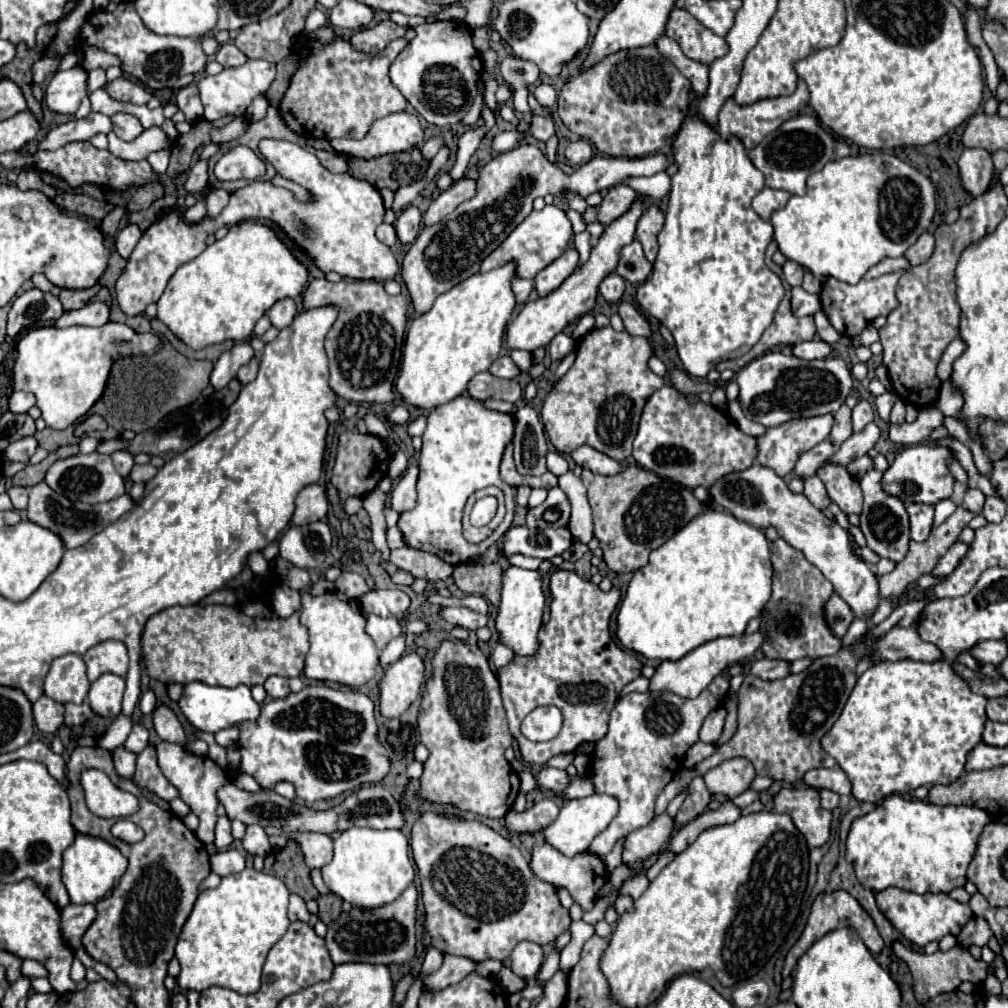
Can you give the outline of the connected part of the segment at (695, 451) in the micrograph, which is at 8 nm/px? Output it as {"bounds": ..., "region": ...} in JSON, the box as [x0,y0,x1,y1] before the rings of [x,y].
{"bounds":[632,385,756,489],"region":[[[664,385],[648,399],[632,451],[632,457],[640,467],[682,483],[688,489],[710,489],[724,475],[748,469],[756,455],[756,437],[746,435],[730,415],[710,403],[688,403],[688,399],[672,385]]]}

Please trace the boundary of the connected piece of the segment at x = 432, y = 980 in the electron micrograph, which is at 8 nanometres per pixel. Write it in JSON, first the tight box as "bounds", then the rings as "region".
{"bounds":[422,955,476,993],"region":[[[444,955],[442,967],[422,979],[424,989],[432,991],[432,993],[442,991],[452,983],[460,983],[468,973],[474,971],[474,967],[476,967],[476,963],[472,963],[470,959],[456,957],[456,955]]]}

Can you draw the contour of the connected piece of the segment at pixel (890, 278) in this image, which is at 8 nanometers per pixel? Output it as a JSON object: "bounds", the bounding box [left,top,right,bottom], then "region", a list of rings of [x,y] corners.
{"bounds":[820,257,912,337],"region":[[[888,257],[888,259],[880,261],[876,267],[872,267],[872,275],[862,277],[862,281],[858,285],[848,285],[848,283],[842,283],[842,281],[828,277],[826,283],[822,285],[820,301],[822,301],[822,311],[826,313],[832,327],[838,329],[838,333],[844,337],[856,337],[878,315],[888,315],[890,311],[894,311],[898,307],[898,299],[896,299],[898,279],[910,267],[912,265],[906,257],[896,257],[896,259]]]}

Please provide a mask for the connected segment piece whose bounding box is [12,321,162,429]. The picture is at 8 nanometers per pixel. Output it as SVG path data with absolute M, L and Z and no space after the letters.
M108 321L102 327L72 325L66 329L32 329L18 341L12 367L12 389L36 395L42 419L52 429L66 429L84 417L102 397L112 363L124 357L152 357L162 351L162 339L156 333L136 333L124 323Z

